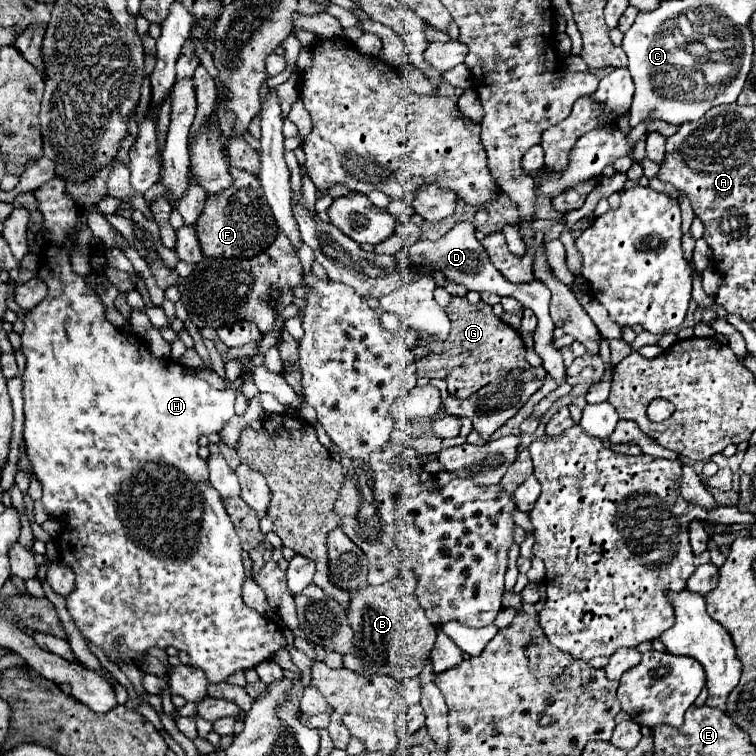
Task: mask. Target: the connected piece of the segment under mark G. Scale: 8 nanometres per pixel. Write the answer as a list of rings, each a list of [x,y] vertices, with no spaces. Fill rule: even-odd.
[[[452,296],[446,306],[446,314],[452,322],[448,342],[430,334],[420,334],[416,348],[428,348],[428,356],[416,356],[420,378],[442,378],[448,384],[448,392],[456,398],[468,398],[482,386],[498,376],[506,376],[510,370],[528,370],[530,364],[524,358],[524,342],[518,330],[504,324],[486,302],[470,304],[468,298]]]

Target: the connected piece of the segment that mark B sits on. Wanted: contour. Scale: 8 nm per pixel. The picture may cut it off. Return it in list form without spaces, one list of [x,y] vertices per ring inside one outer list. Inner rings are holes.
[[[392,580],[380,586],[368,584],[356,590],[350,598],[346,618],[354,630],[354,646],[352,652],[344,654],[342,662],[344,668],[362,676],[388,674],[398,682],[418,676],[424,666],[424,658],[430,656],[430,650],[438,634],[436,626],[428,622],[424,610],[420,610],[420,604],[416,604],[414,596],[402,594]],[[404,648],[406,654],[402,654]]]

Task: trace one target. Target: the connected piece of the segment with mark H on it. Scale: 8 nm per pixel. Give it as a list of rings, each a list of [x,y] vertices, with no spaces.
[[[52,178],[40,188],[34,190],[34,196],[38,200],[38,210],[42,214],[44,230],[48,232],[48,248],[40,262],[38,276],[48,286],[46,298],[34,306],[26,318],[24,318],[24,332],[22,338],[22,352],[26,356],[26,372],[22,376],[22,396],[24,396],[24,440],[28,448],[28,456],[34,468],[36,478],[42,482],[44,494],[42,504],[46,506],[48,514],[62,522],[62,532],[58,536],[60,542],[60,556],[62,562],[68,564],[76,574],[76,590],[66,596],[66,606],[70,616],[74,618],[78,630],[86,640],[92,644],[98,644],[106,650],[112,662],[118,664],[118,660],[134,660],[136,654],[142,654],[154,646],[168,648],[174,646],[176,650],[184,650],[190,656],[189,665],[200,668],[208,678],[208,684],[224,682],[230,674],[240,670],[256,668],[260,662],[274,658],[278,650],[286,646],[286,636],[278,628],[276,622],[270,618],[258,614],[256,610],[248,608],[242,600],[242,582],[244,582],[244,566],[242,566],[242,550],[240,550],[240,538],[236,538],[236,530],[232,526],[232,520],[228,518],[224,504],[220,500],[220,494],[210,486],[208,480],[208,464],[198,456],[198,438],[202,434],[220,432],[224,424],[234,416],[234,400],[236,390],[216,390],[208,382],[204,382],[200,376],[194,376],[188,368],[184,368],[178,362],[172,362],[168,358],[154,358],[146,344],[140,342],[138,336],[120,332],[106,320],[106,306],[100,300],[100,296],[88,286],[88,276],[80,276],[72,270],[70,256],[74,250],[78,250],[78,228],[80,228],[80,208],[78,204],[68,196],[64,180]]]

